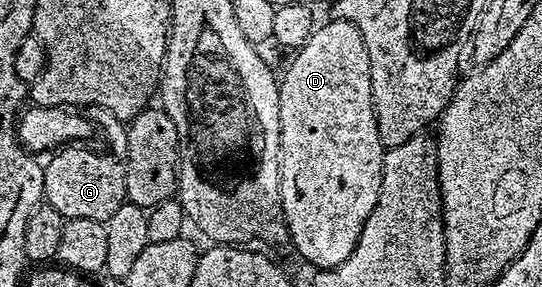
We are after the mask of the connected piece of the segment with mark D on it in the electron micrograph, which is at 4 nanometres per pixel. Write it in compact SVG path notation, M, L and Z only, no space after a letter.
M329 20L326 26L318 25L313 35L292 55L289 67L279 78L279 124L281 125L281 207L285 213L285 226L289 230L288 241L313 265L317 270L330 270L351 252L355 252L355 244L359 240L359 232L363 232L363 224L367 224L367 216L375 208L375 200L379 200L379 188L383 180L383 160L386 146L381 143L377 117L373 107L371 92L371 60L367 56L367 44L363 44L363 36L355 24L340 20Z

